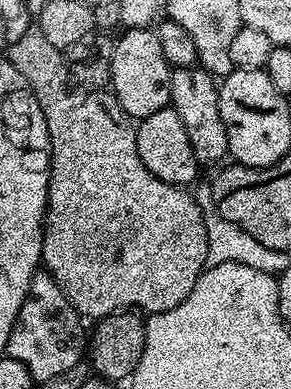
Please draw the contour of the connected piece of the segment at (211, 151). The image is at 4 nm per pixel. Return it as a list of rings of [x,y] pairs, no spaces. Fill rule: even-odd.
[[[180,66],[170,72],[170,101],[173,110],[184,120],[184,128],[188,132],[188,140],[192,144],[192,152],[196,156],[199,167],[217,167],[227,161],[230,149],[228,136],[224,128],[224,120],[220,120],[220,100],[218,99],[219,83],[215,75],[209,74],[198,66]]]

